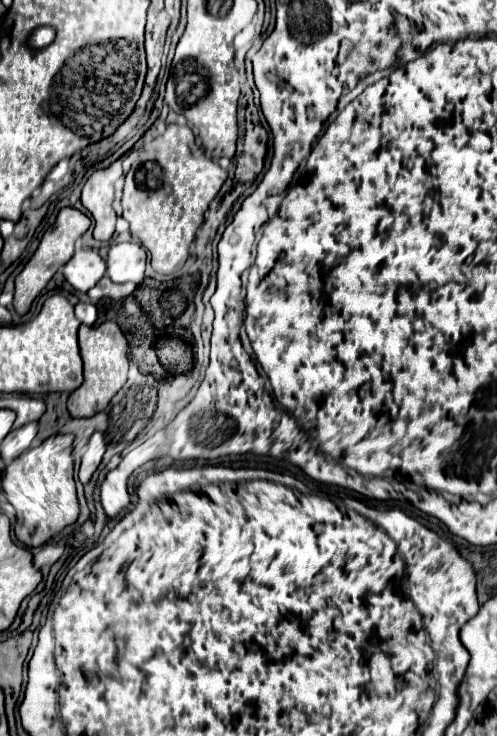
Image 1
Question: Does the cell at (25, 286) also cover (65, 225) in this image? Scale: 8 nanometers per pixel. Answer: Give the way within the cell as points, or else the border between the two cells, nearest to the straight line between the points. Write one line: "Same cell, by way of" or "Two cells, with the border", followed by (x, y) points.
Same cell, by way of (45, 255)

